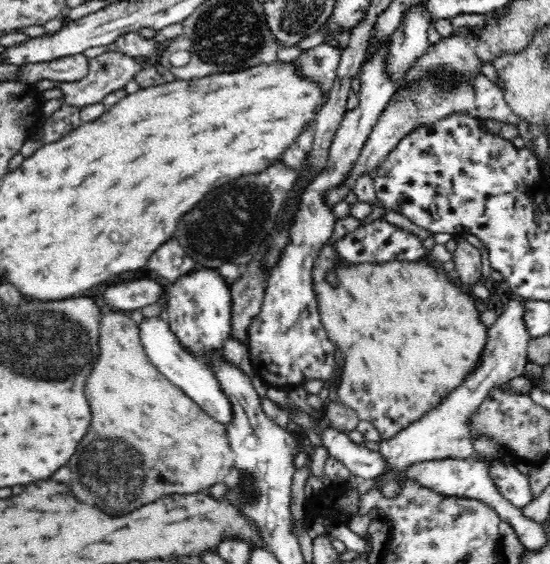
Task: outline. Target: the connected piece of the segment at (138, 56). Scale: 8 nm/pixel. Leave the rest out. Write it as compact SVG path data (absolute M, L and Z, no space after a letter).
M130 32L120 36L116 40L115 46L117 46L116 50L122 54L138 61L142 65L142 69L151 69L161 64L161 44L156 41L155 37L148 39L139 33Z

